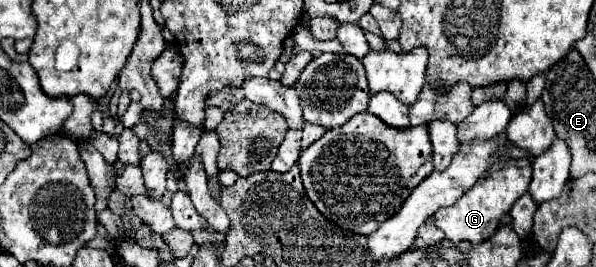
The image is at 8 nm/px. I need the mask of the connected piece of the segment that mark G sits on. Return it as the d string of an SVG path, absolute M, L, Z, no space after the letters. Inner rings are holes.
M530 159L502 161L502 171L480 177L480 181L476 181L476 185L468 193L464 193L464 197L460 197L460 201L456 205L438 209L438 213L434 215L434 225L438 229L442 229L446 233L446 237L454 243L460 243L460 241L482 243L490 235L494 235L500 219L510 211L514 201L528 191L530 177L532 177L532 161Z

